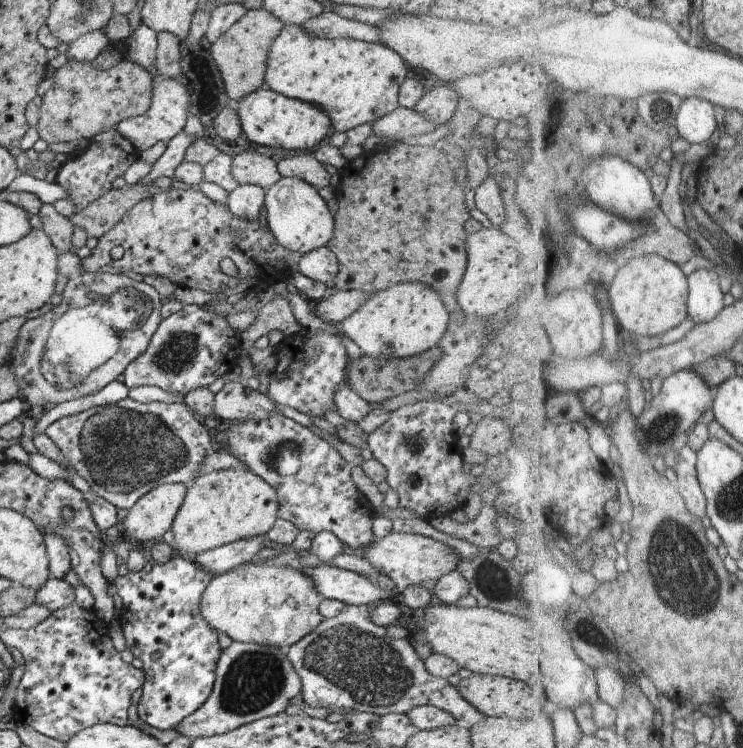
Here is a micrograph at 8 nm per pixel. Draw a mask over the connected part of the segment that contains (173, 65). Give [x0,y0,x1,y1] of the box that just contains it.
[156,31,182,78]

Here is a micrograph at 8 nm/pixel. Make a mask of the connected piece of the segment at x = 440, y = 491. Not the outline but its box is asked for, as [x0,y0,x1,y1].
[368,387,479,520]

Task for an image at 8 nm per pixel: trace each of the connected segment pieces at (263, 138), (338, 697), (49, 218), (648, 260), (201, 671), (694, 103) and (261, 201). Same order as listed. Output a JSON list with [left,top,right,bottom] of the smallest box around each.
[[233,86,334,151],[288,604,487,726],[38,203,75,254],[610,254,690,336],[115,556,222,730],[678,97,718,143],[228,184,266,220]]

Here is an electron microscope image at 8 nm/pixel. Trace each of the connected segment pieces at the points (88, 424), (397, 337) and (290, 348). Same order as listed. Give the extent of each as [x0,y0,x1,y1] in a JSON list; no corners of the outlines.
[[45,396,217,510],[337,282,450,361],[266,327,351,418]]

